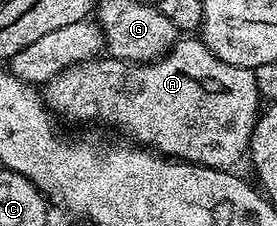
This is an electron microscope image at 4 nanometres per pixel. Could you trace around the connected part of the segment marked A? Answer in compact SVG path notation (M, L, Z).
M180 38L176 40L173 47L160 60L153 60L150 64L127 64L123 60L116 60L114 58L103 59L96 58L75 64L72 68L67 68L61 74L57 74L51 80L48 80L45 85L46 107L60 117L62 117L61 115L68 116L69 119L80 120L83 124L91 124L94 120L99 124L108 124L109 127L116 128L119 132L124 132L127 135L124 137L128 141L134 142L136 145L150 151L157 152L160 156L165 156L172 160L182 160L184 164L200 164L206 168L231 170L236 167L234 164L242 156L244 159L248 155L251 146L251 135L261 111L259 91L257 90L257 82L255 81L255 74L252 69L229 66L229 62L221 62L221 58L217 58L217 54L210 52L203 44L202 39L199 38Z

